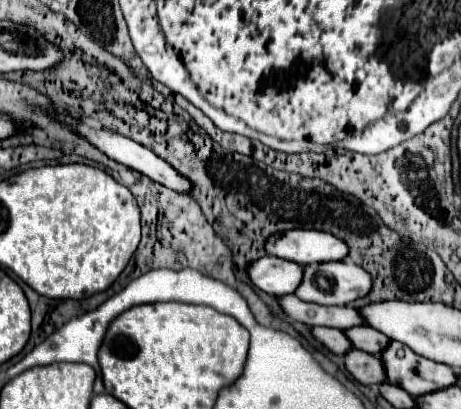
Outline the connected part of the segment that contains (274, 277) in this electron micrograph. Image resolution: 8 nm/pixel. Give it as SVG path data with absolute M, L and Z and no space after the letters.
M263 256L257 264L253 264L253 268L249 268L249 278L267 294L287 296L299 288L303 280L303 266L283 258Z

